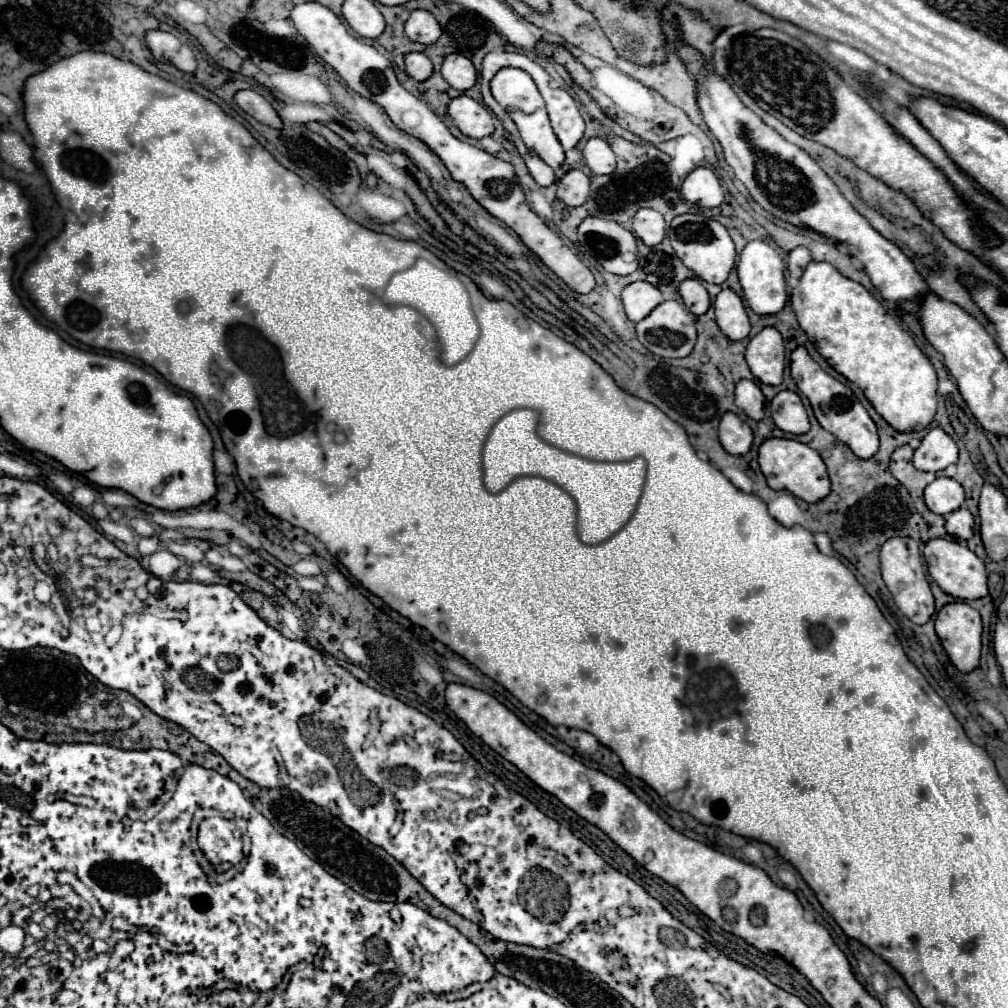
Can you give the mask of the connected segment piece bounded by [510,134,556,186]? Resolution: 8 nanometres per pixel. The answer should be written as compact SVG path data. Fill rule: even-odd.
M510 134L510 136L512 136L512 142L516 144L520 156L524 158L524 162L526 162L532 178L534 178L540 186L550 186L550 184L554 184L554 180L556 180L554 170L552 170L546 162L542 162L542 158L540 158L534 150L528 150L528 148L524 146L520 134Z

